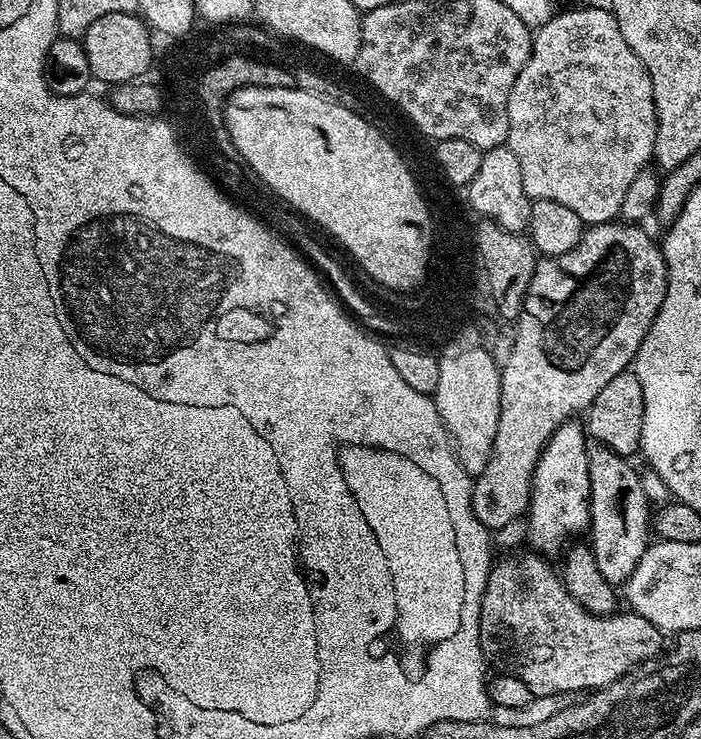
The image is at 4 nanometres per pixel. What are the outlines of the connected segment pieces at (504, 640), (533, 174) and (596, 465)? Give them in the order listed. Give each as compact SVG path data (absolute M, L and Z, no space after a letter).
M508 554L505 560L497 559L493 563L492 571L488 574L488 585L484 591L484 597L480 603L480 645L484 651L484 659L489 665L492 664L504 674L516 676L522 682L526 682L526 686L531 690L533 696L549 696L550 694L562 694L563 692L571 692L579 694L579 692L587 693L589 690L599 690L607 688L609 684L613 684L618 678L622 678L627 672L631 672L633 668L644 663L645 660L653 659L661 651L660 639L662 633L650 622L646 622L646 618L637 616L631 610L621 611L614 616L595 616L584 609L581 604L574 602L574 598L566 590L563 579L559 575L556 576L548 569L547 564L542 561L539 555L524 556L519 560L516 554Z
M607 7L572 8L569 12L557 11L549 20L535 29L532 37L532 56L522 66L522 74L514 82L508 99L508 143L506 147L518 158L518 166L522 166L522 186L526 190L529 200L549 200L560 202L562 206L578 214L578 218L585 225L606 224L615 221L620 215L622 200L630 182L637 178L638 174L649 167L652 160L652 146L656 141L656 107L654 106L654 94L648 72L642 66L642 62L626 46L626 38L622 38L622 30L618 30L618 22Z
M603 446L588 448L588 477L590 478L590 547L594 562L602 572L602 578L613 586L623 585L630 578L634 566L648 549L650 537L650 501L631 459L619 456Z

